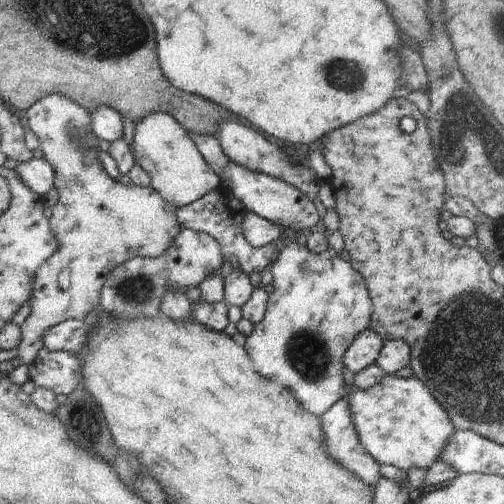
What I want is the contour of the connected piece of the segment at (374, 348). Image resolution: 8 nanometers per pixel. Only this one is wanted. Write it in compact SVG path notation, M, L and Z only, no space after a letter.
M369 328L361 330L351 340L351 344L347 346L347 350L343 354L343 366L353 374L361 372L369 364L375 363L375 358L379 355L381 346L383 346L383 341L375 332L372 332Z

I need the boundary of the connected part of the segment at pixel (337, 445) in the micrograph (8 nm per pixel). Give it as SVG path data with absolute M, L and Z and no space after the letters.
M345 398L336 401L330 408L327 408L321 416L319 416L319 428L321 428L321 438L323 438L323 450L327 452L327 456L337 462L341 468L345 468L347 472L351 472L351 476L355 476L357 480L361 480L370 491L375 488L375 482L381 478L379 472L379 464L367 454L363 446L357 440L353 422L351 422L351 412L349 412L349 404Z

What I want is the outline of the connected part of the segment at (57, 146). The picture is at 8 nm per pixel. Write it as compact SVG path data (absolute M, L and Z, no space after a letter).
M49 94L37 100L26 111L29 129L40 143L44 158L56 169L55 186L58 202L51 207L50 224L58 241L58 251L47 263L39 268L31 300L31 312L20 326L23 339L18 347L19 359L23 364L32 364L39 352L46 350L43 338L51 326L67 320L86 320L87 316L102 307L102 291L109 274L121 264L136 257L158 258L171 248L175 238L181 234L181 224L177 220L177 209L149 186L123 186L113 180L101 160L99 160L100 138L93 132L91 114L73 100L61 94Z

